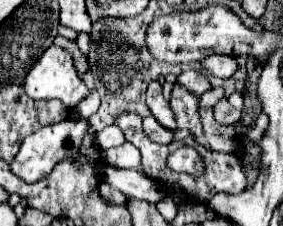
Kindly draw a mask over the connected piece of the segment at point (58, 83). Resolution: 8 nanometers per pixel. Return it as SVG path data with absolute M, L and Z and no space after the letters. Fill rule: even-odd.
M51 45L37 59L23 87L31 99L59 99L69 109L89 95L89 89L77 75L71 53L57 45Z

